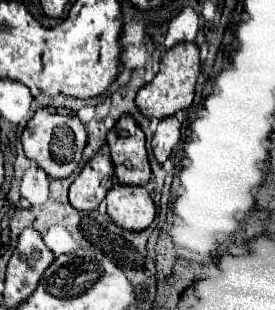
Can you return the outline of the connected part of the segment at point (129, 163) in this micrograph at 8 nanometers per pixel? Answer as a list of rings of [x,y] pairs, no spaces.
[[[122,115],[106,137],[116,177],[124,185],[146,185],[150,175],[146,139],[132,115]]]

